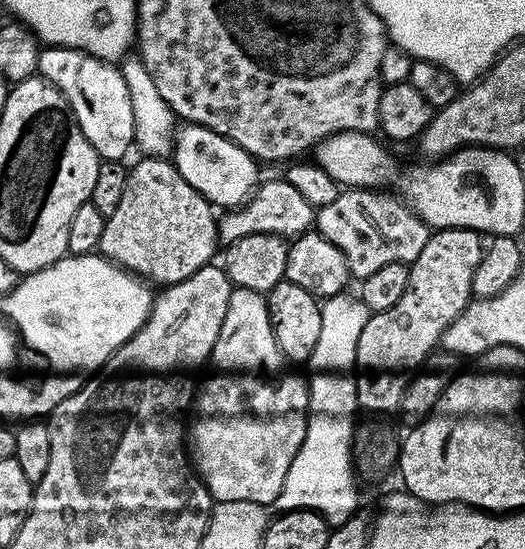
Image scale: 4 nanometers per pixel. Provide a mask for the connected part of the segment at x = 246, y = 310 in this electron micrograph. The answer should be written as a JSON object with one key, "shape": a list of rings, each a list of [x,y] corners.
{"shape":[[[233,288],[220,334],[212,348],[210,365],[216,368],[216,374],[204,386],[199,386],[194,401],[196,418],[192,429],[190,425],[191,464],[213,502],[249,501],[271,506],[279,502],[290,463],[294,463],[294,455],[298,455],[304,442],[308,426],[308,381],[288,370],[289,362],[278,347],[268,317],[265,294]]]}

